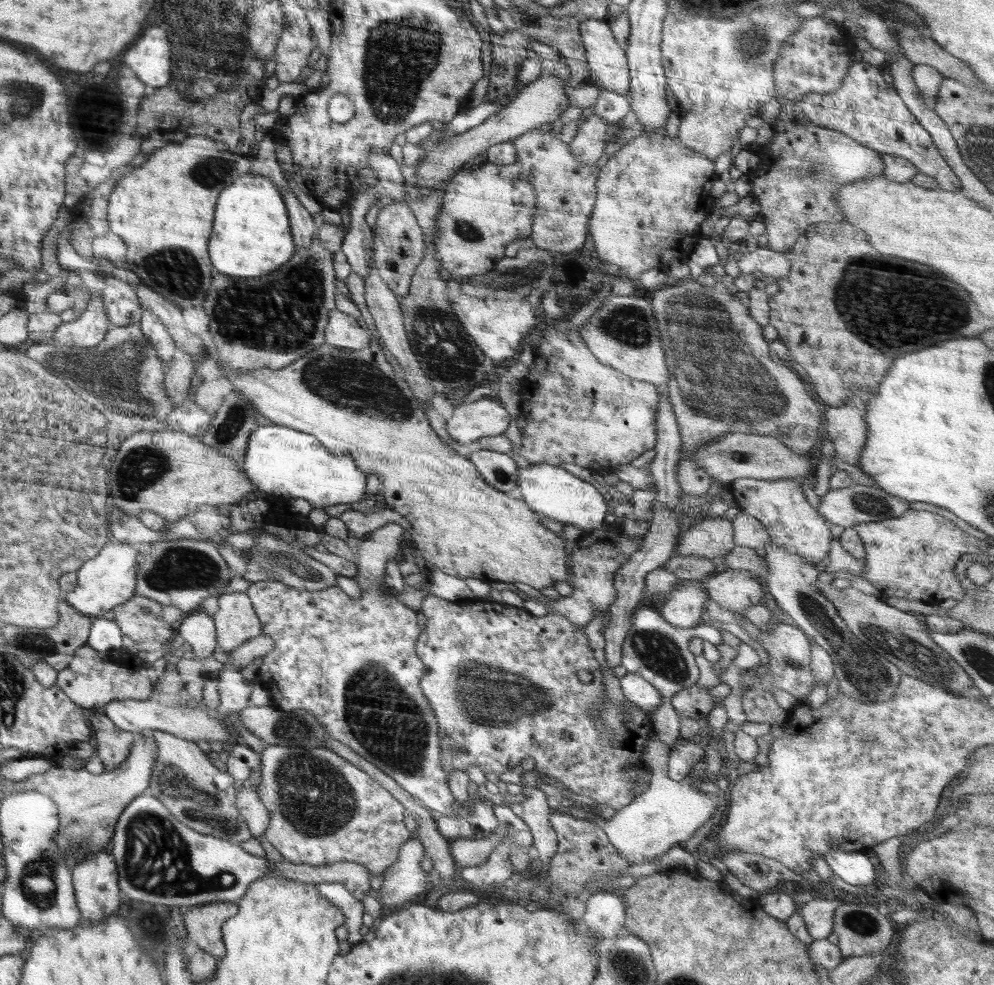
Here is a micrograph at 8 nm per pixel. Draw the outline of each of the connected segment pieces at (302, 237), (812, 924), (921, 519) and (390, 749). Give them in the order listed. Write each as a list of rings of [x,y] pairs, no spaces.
[[[279,187],[279,191],[288,213],[291,233],[296,247],[307,247],[317,234],[313,217],[300,203],[292,191]]]
[[[812,900],[800,908],[800,912],[806,926],[808,935],[815,940],[824,940],[833,932],[833,918],[836,909],[840,906],[835,900]]]
[[[908,510],[900,518],[861,523],[853,529],[864,543],[866,552],[864,570],[858,576],[871,582],[881,593],[887,593],[889,597],[919,600],[932,606],[946,599],[958,602],[968,598],[954,566],[960,556],[976,552],[978,546],[972,542],[972,536],[962,532],[950,520],[932,512]]]
[[[273,580],[252,583],[245,594],[250,598],[251,604],[255,608],[260,622],[263,624],[261,632],[274,639],[274,648],[262,657],[262,664],[257,672],[256,681],[270,691],[273,700],[272,706],[284,712],[305,710],[316,716],[319,722],[323,723],[324,731],[330,737],[342,742],[342,744],[354,750],[356,754],[359,754],[362,758],[374,764],[374,766],[377,766],[382,772],[385,772],[389,777],[392,777],[407,793],[419,798],[423,805],[428,807],[435,815],[462,818],[458,816],[458,812],[452,811],[452,804],[454,804],[455,798],[449,789],[445,771],[442,770],[439,763],[441,740],[437,718],[434,716],[434,711],[429,705],[427,698],[422,694],[422,689],[419,685],[420,679],[426,673],[426,668],[425,664],[415,653],[415,644],[422,632],[422,629],[418,626],[418,612],[408,609],[402,602],[395,600],[392,596],[382,594],[383,591],[389,593],[385,587],[374,588],[374,590],[362,592],[360,598],[353,600],[337,585],[324,590],[310,592],[306,590],[298,591]]]

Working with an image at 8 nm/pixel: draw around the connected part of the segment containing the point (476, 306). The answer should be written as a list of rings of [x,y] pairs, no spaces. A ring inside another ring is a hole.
[[[466,294],[452,297],[452,306],[458,320],[478,348],[493,362],[500,362],[520,352],[529,338],[528,334],[536,324],[535,306],[527,303],[527,297],[518,300],[498,298],[474,298]]]

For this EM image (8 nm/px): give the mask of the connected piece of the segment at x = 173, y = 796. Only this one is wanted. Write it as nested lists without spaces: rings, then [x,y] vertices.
[[[153,730],[154,741],[157,746],[155,761],[153,762],[153,772],[149,788],[146,790],[150,795],[154,795],[162,804],[175,816],[182,824],[189,826],[196,832],[202,832],[220,840],[231,842],[242,846],[243,842],[252,839],[252,833],[246,821],[242,818],[235,805],[236,789],[234,789],[235,778],[232,778],[228,771],[222,772],[212,765],[209,757],[195,742],[183,740],[160,730]]]

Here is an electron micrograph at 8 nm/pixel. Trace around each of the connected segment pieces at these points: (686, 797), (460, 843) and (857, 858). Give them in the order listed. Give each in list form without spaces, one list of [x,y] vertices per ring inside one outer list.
[[[657,737],[646,747],[645,764],[651,768],[652,777],[648,789],[636,796],[624,808],[606,820],[604,831],[609,843],[620,854],[621,863],[634,866],[646,861],[654,861],[656,856],[668,852],[675,845],[693,837],[718,808],[718,797],[700,791],[688,782],[675,782],[668,777],[668,759],[671,747]]]
[[[505,823],[499,824],[494,834],[484,834],[471,839],[454,839],[450,841],[449,851],[455,862],[462,867],[480,866],[489,854],[503,841]]]
[[[828,850],[825,856],[828,866],[844,882],[864,886],[874,880],[874,867],[866,851],[846,852],[844,850]]]

